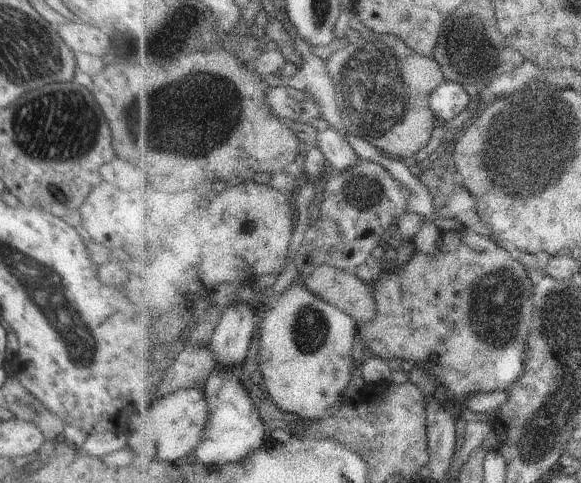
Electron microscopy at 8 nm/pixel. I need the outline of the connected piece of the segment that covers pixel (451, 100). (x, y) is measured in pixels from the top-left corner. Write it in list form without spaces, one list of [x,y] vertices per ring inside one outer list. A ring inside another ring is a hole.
[[[445,80],[442,86],[433,94],[431,106],[437,118],[443,118],[447,124],[454,124],[458,118],[470,106],[472,97],[463,83]]]

